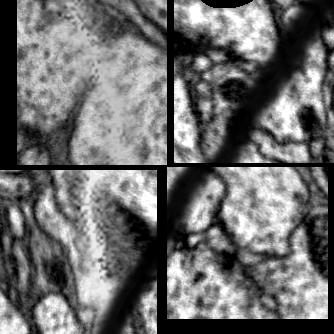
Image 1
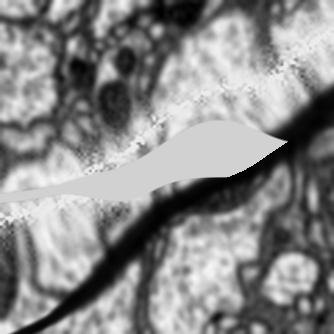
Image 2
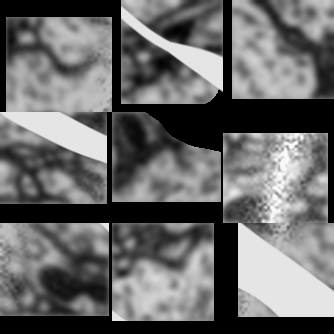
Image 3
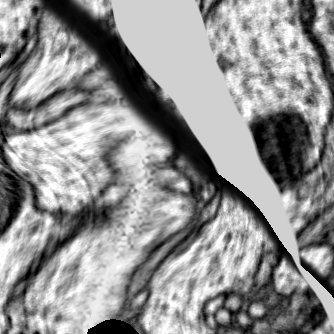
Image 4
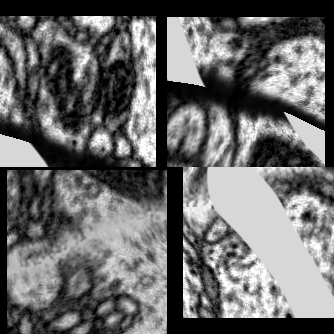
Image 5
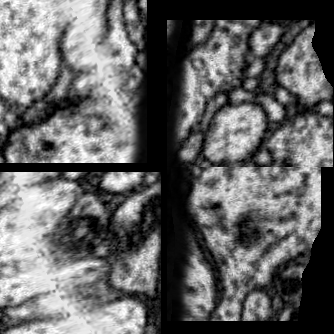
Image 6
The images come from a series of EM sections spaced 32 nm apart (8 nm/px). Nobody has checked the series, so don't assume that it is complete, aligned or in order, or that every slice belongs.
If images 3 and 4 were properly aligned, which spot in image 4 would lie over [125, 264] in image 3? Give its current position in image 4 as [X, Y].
[234, 299]

